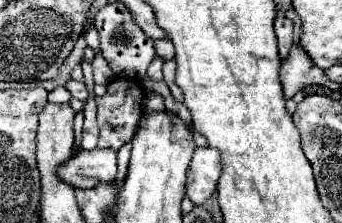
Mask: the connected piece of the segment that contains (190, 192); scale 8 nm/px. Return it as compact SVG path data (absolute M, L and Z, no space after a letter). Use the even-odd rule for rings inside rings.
M214 147L196 149L186 181L186 195L194 205L204 203L214 191L220 179L222 165L220 165L220 151Z

